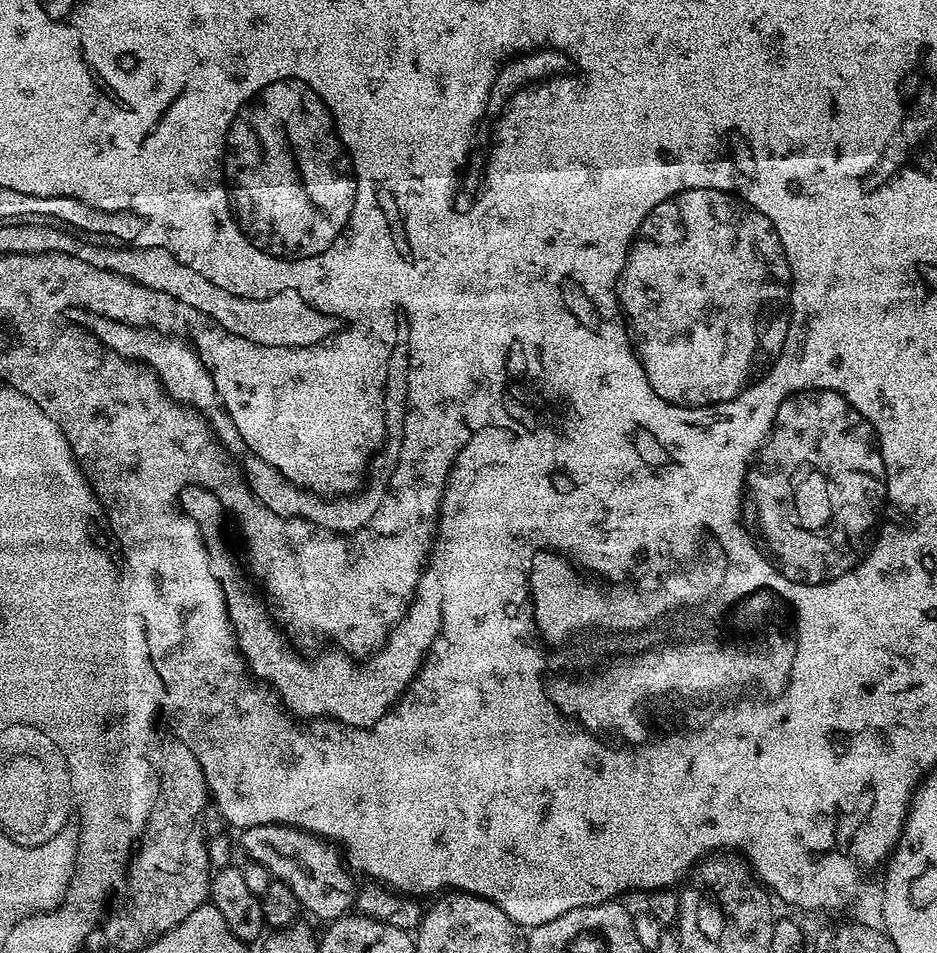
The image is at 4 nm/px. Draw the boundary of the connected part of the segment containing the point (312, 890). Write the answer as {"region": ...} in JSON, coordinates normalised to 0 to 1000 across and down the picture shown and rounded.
{"region":[[[281,865],[263,869],[255,877],[261,899],[277,906],[291,924],[309,930],[328,960],[330,957],[345,967],[353,967],[365,964],[377,952],[382,932],[376,929],[377,916],[369,910],[368,899],[358,885],[333,873],[323,873],[321,869],[312,869],[308,865]]]}

